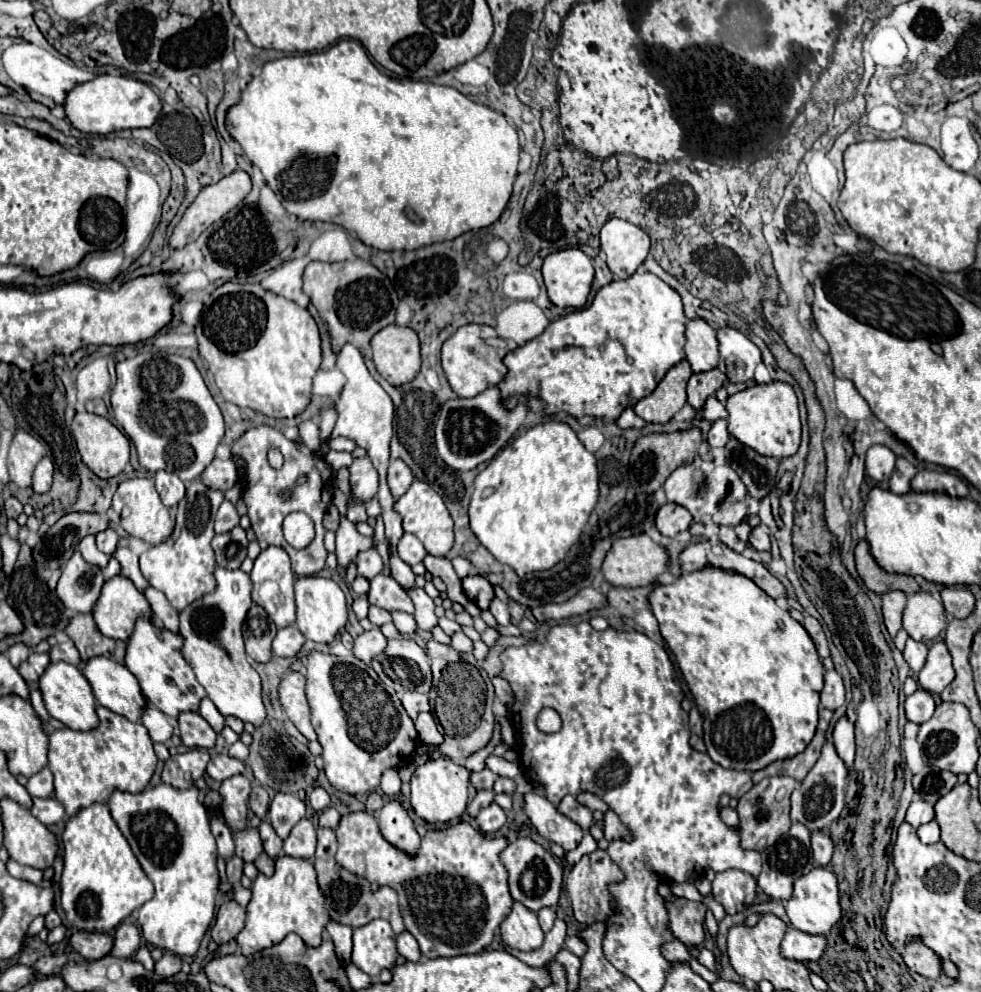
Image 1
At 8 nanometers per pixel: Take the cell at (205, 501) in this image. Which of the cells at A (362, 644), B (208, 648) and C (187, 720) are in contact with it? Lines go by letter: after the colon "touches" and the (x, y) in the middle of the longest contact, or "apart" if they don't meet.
A: apart
B: touches (204, 593)
C: apart

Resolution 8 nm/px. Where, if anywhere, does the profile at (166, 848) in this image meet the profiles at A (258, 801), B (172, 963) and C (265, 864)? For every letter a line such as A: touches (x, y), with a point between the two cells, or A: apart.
A: apart
B: touches (174, 953)
C: apart

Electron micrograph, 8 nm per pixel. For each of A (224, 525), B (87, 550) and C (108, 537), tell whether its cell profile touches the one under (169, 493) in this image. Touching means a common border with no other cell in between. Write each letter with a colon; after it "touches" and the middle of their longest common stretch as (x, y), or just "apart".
A: apart
B: apart
C: apart

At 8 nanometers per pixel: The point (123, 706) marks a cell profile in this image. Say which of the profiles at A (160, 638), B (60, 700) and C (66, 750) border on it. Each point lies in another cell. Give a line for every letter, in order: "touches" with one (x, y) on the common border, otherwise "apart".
A: touches (138, 682)
B: touches (89, 685)
C: touches (118, 713)

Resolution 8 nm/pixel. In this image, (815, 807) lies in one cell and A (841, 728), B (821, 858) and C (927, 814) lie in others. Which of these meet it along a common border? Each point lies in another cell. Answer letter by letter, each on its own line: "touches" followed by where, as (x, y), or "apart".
A: touches (841, 759)
B: touches (819, 830)
C: apart

